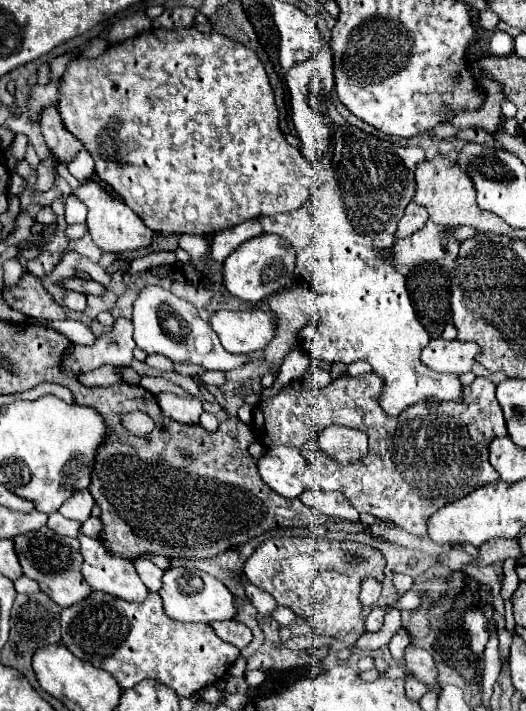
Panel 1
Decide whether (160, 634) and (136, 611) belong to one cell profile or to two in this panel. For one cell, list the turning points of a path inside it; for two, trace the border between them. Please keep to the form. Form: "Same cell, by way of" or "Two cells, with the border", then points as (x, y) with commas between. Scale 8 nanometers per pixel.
Same cell, by way of (146, 625)

